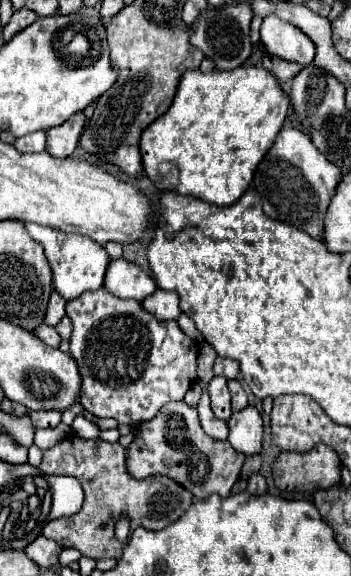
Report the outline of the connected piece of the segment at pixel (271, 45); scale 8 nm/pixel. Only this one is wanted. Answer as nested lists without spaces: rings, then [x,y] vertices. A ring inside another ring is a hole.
[[[266,16],[260,26],[260,38],[270,56],[278,56],[288,62],[298,62],[302,66],[312,64],[314,44],[300,32],[294,24],[280,20],[278,16]]]

